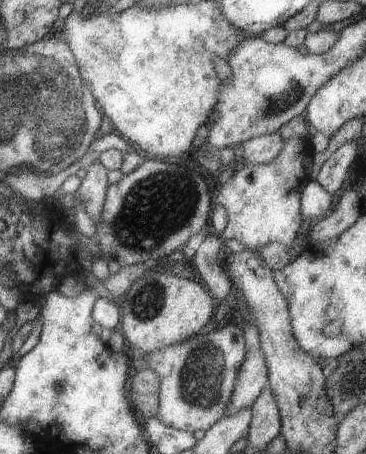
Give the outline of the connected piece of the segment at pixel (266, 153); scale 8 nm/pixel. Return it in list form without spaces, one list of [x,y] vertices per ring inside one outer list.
[[[272,133],[242,142],[242,163],[268,164],[278,156],[284,141],[280,134]]]

